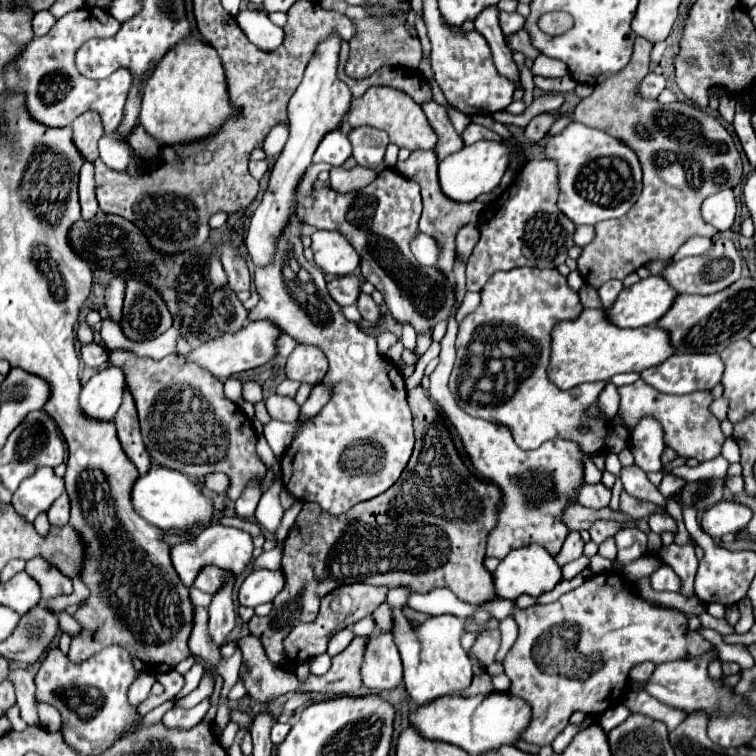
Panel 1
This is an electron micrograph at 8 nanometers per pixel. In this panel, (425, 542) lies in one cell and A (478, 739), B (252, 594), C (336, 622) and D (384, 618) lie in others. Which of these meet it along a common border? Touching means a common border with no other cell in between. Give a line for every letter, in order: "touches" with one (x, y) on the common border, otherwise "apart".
A: apart
B: touches (283, 585)
C: touches (319, 607)
D: apart

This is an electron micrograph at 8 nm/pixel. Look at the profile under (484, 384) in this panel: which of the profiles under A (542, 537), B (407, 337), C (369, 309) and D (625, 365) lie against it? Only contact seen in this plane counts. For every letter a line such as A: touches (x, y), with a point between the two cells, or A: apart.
A: touches (498, 422)
B: apart
C: apart
D: touches (549, 358)

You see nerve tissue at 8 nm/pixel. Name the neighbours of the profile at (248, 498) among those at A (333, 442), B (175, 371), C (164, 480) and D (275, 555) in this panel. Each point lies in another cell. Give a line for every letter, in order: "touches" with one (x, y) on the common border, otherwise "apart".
A: apart
B: touches (243, 489)
C: apart
D: apart

